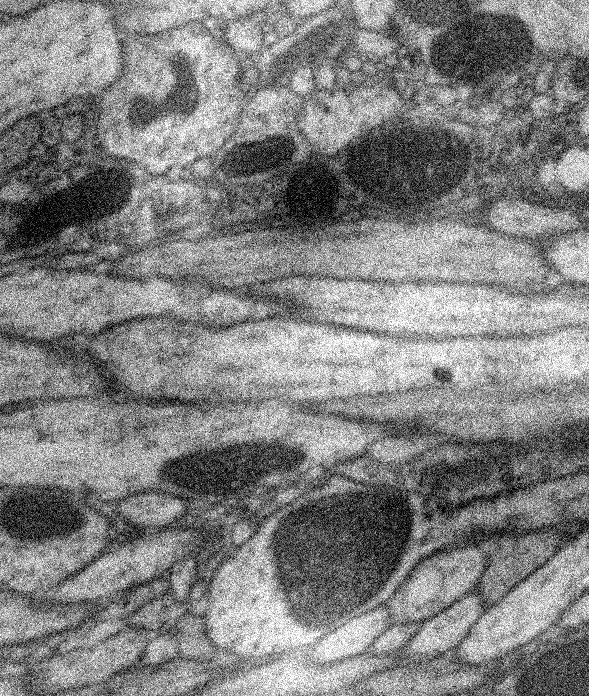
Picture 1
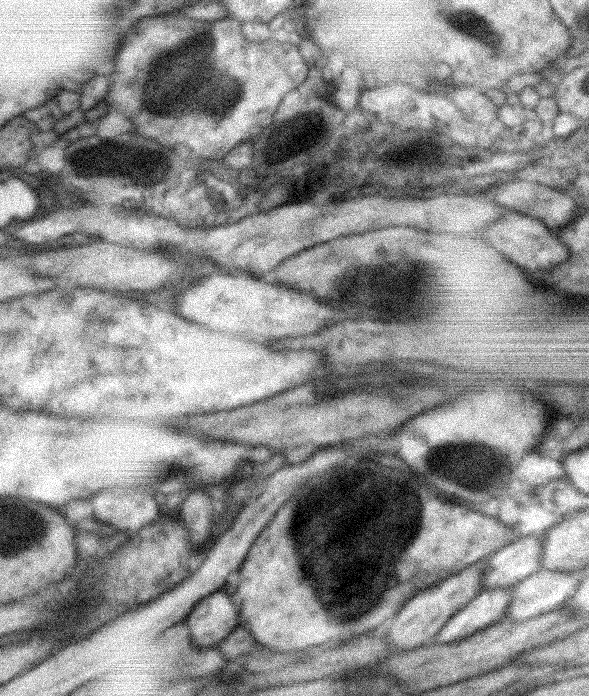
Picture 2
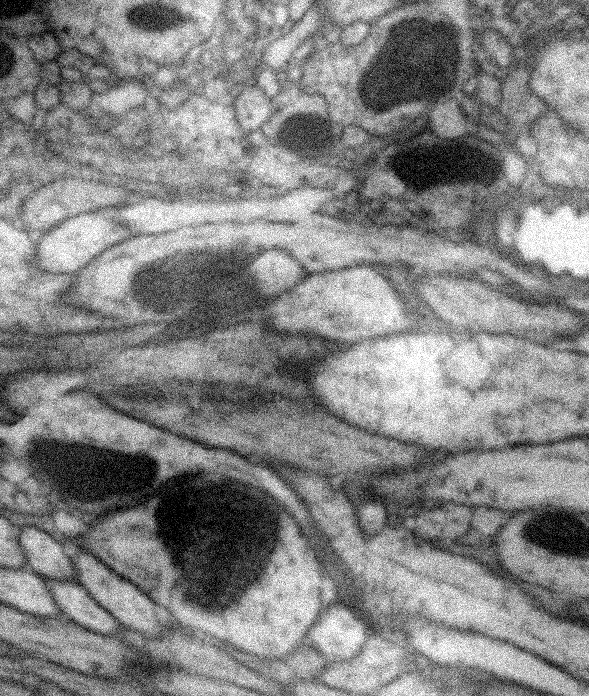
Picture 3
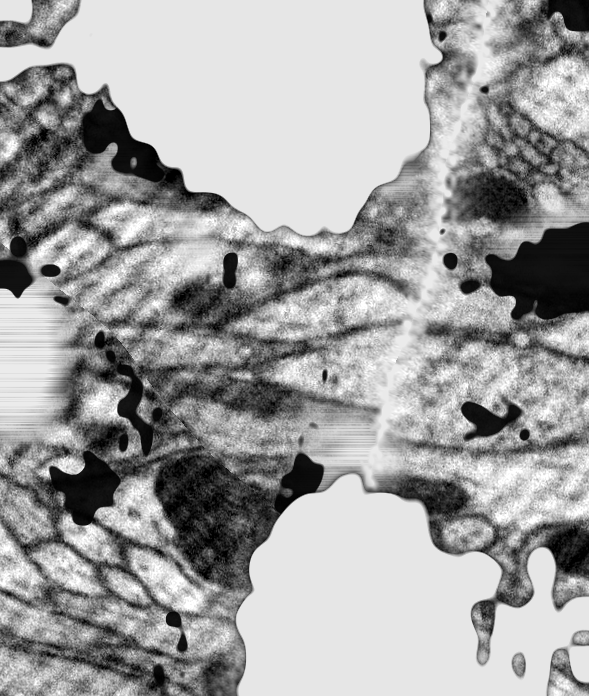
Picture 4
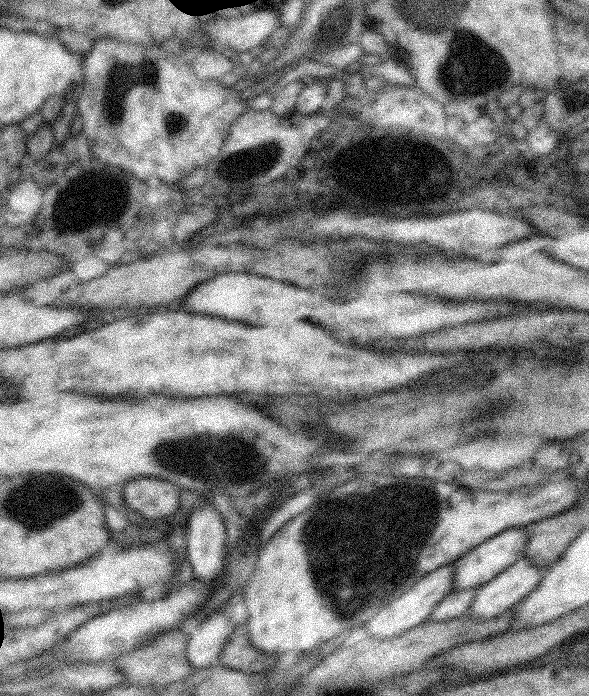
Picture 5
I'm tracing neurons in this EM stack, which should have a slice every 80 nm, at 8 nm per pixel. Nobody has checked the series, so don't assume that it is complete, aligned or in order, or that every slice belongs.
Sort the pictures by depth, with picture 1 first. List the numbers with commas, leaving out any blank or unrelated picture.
1, 5, 4, 2, 3

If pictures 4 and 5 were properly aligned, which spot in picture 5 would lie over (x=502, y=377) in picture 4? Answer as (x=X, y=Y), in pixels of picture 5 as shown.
(x=75, y=358)

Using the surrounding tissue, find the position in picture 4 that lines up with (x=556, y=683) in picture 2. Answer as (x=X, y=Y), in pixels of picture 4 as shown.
(x=36, y=651)

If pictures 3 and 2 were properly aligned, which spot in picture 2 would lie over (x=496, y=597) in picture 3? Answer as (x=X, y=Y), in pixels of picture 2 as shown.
(x=73, y=603)

